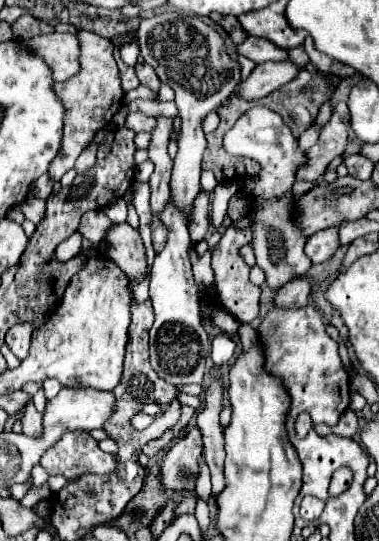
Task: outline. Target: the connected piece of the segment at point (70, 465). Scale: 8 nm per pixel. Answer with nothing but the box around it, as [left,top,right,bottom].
[41,431,119,479]

